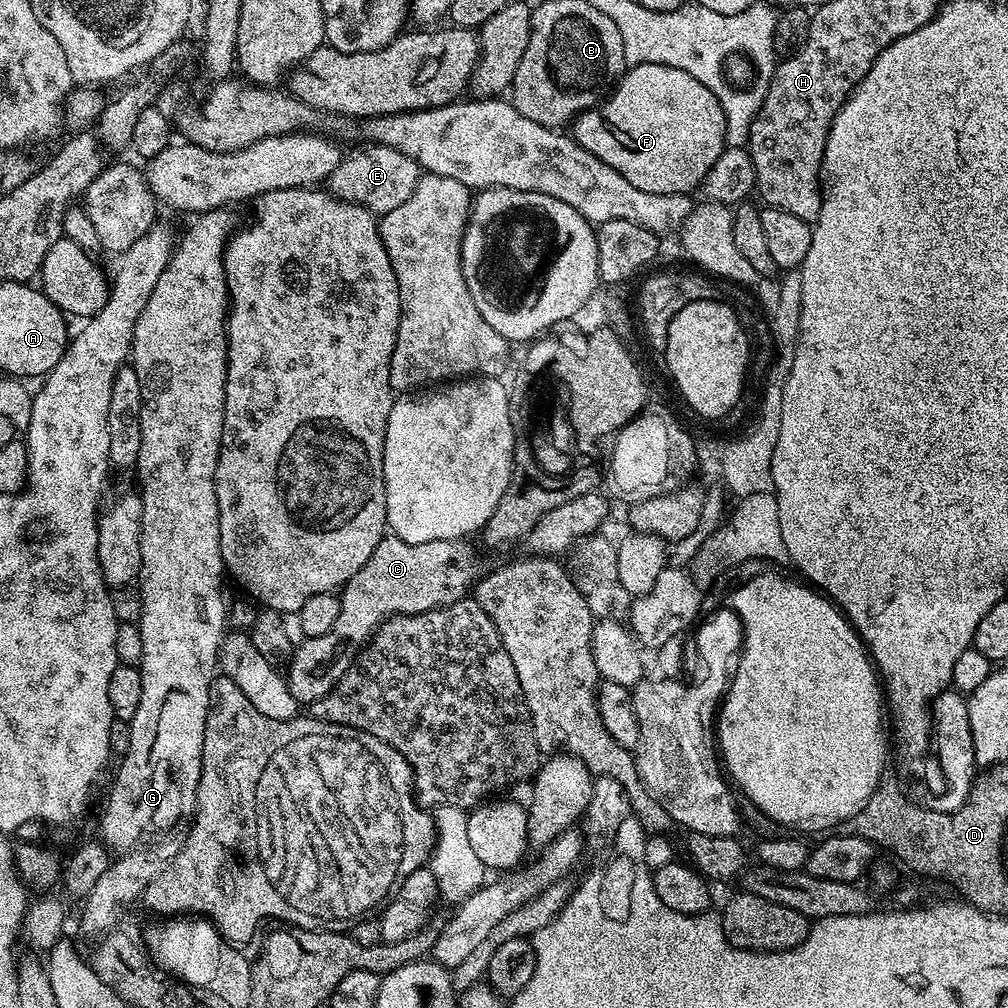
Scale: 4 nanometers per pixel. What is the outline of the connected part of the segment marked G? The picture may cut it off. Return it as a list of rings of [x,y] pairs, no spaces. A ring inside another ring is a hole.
[[[227,207],[215,208],[209,212],[199,213],[196,220],[189,226],[184,237],[179,237],[166,270],[162,270],[162,278],[158,278],[158,286],[154,286],[154,294],[150,294],[150,302],[146,302],[146,310],[138,314],[138,322],[132,335],[132,350],[130,367],[138,374],[138,382],[142,390],[142,414],[140,429],[142,430],[142,450],[138,450],[138,462],[135,471],[140,472],[140,488],[138,495],[142,502],[142,522],[140,523],[140,541],[142,542],[142,566],[138,591],[140,594],[140,618],[138,627],[142,638],[142,658],[138,665],[142,674],[142,698],[138,702],[138,710],[134,710],[134,718],[129,723],[130,746],[122,753],[120,765],[116,768],[116,777],[108,788],[108,801],[104,804],[104,813],[100,816],[99,839],[105,848],[120,854],[131,850],[145,839],[147,832],[160,834],[171,830],[181,822],[187,821],[196,810],[196,791],[200,781],[202,766],[202,742],[208,717],[208,699],[212,689],[212,681],[218,672],[220,645],[226,635],[226,604],[224,608],[224,580],[226,569],[222,562],[220,549],[220,519],[218,518],[218,498],[216,497],[216,467],[222,442],[222,422],[224,421],[224,403],[226,402],[226,370],[228,369],[228,279],[224,273],[224,249],[237,227],[236,220]],[[160,692],[176,692],[172,700],[164,700]]]

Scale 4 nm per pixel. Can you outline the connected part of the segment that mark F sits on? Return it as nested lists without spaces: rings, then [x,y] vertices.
[[[634,64],[616,81],[616,87],[603,102],[576,117],[570,132],[590,154],[602,158],[606,166],[614,166],[638,190],[646,190],[646,194],[683,196],[703,185],[710,166],[724,153],[727,121],[728,115],[716,95],[702,86],[698,78],[690,78],[686,70],[665,64]]]

